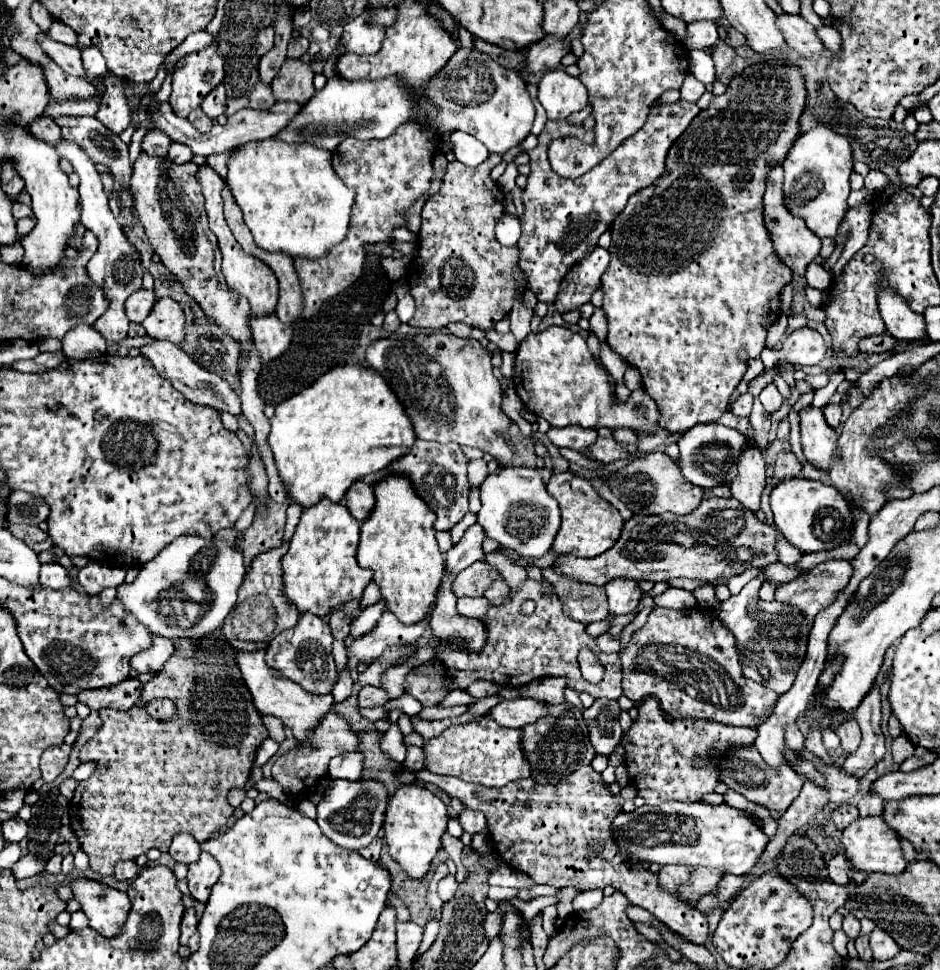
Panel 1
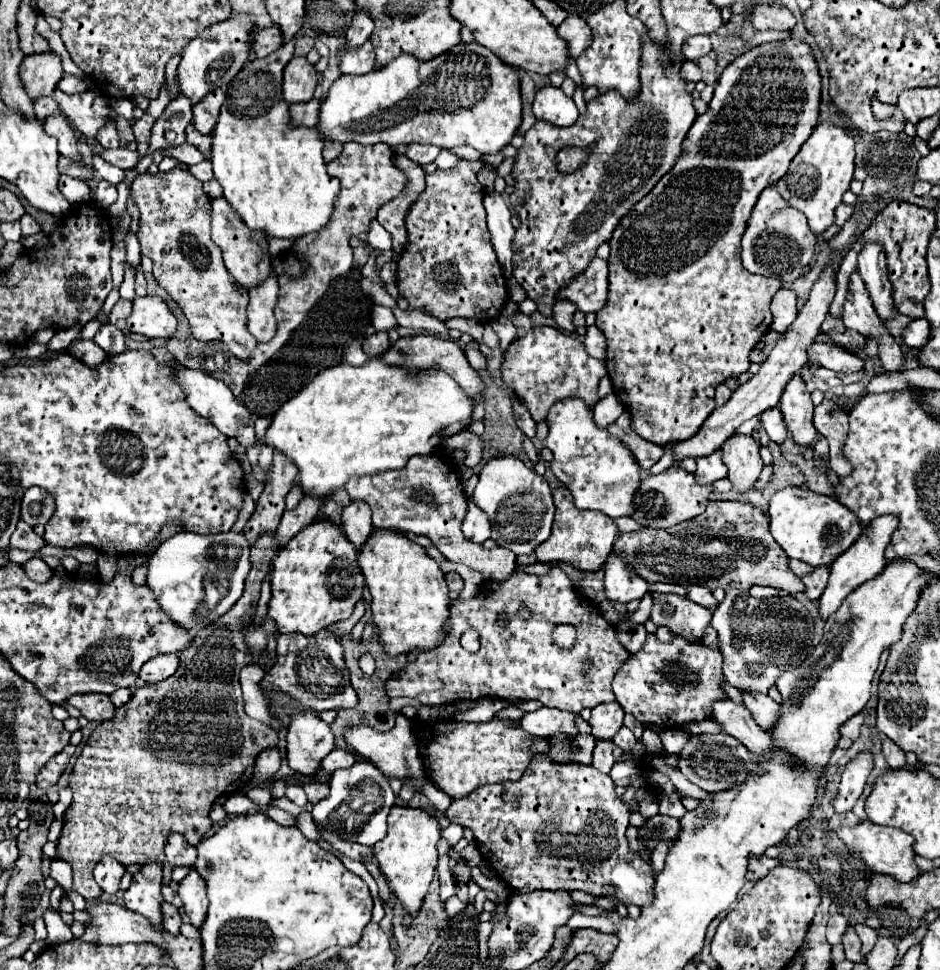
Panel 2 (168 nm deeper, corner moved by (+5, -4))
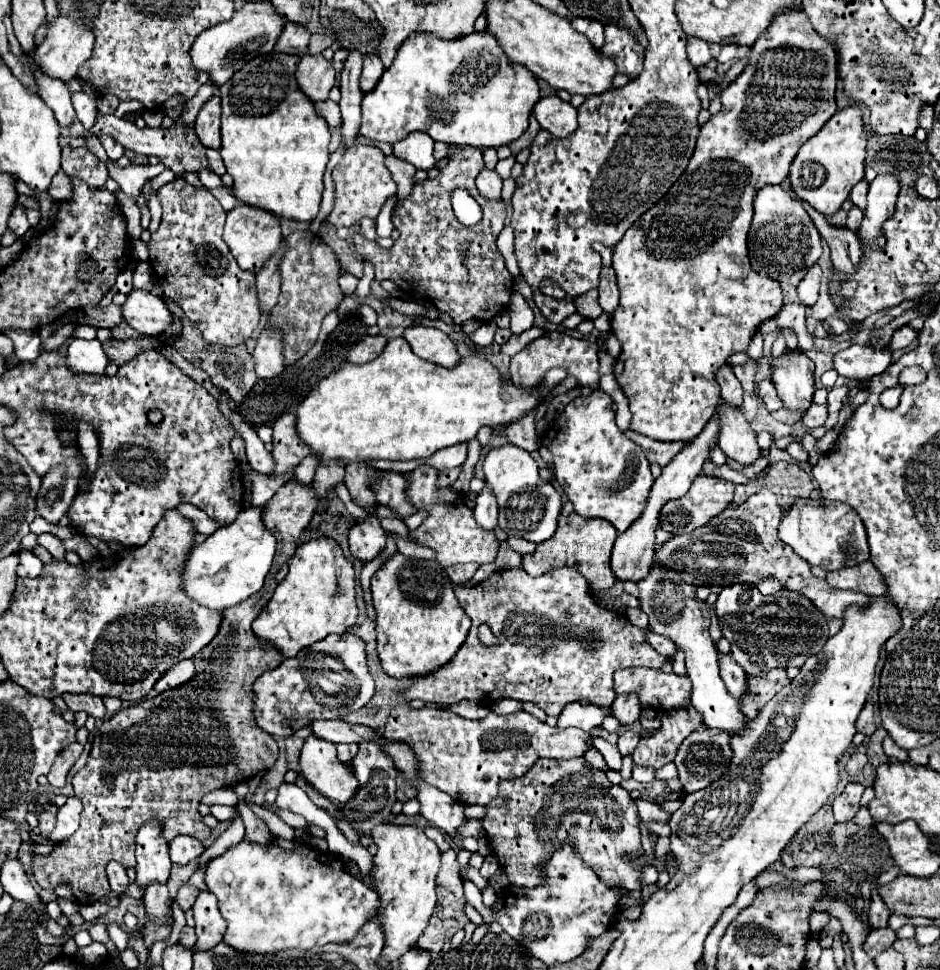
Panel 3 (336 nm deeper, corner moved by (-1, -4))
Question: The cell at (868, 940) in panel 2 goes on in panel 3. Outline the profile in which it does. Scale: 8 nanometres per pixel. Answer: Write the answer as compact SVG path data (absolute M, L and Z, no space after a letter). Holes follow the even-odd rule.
M872 886L872 904L868 910L868 918L872 928L886 928L888 926L888 918L890 918L890 910L886 908L886 904L880 900L878 896L878 886Z

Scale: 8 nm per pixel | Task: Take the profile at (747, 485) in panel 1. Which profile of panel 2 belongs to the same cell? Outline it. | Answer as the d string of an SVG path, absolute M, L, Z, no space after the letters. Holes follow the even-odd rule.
M734 434L726 440L726 444L722 446L722 460L724 464L728 466L728 480L732 482L732 492L734 494L744 494L748 490L754 488L754 482L758 480L764 464L762 464L762 458L760 458L760 446L756 444L756 440L748 434Z

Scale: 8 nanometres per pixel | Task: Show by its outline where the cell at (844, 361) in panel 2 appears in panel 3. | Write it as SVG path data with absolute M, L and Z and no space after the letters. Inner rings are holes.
M852 344L850 348L834 356L834 368L844 378L870 380L876 374L882 374L892 364L890 350L876 350L870 346Z

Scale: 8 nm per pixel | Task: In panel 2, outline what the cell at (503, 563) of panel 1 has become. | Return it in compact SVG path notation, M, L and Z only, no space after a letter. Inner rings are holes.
M440 454L412 456L406 468L378 472L378 476L354 476L354 480L346 484L346 492L352 500L364 500L366 504L370 504L376 528L394 528L402 532L424 534L450 562L466 564L478 570L486 580L504 582L516 570L514 552L506 552L498 546L484 550L482 544L470 544L462 536L460 526L468 512L468 500L464 496L458 470Z

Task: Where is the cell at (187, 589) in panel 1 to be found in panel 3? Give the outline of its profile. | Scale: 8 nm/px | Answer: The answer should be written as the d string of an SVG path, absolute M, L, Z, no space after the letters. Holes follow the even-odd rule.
M256 508L242 510L230 526L218 528L212 536L206 538L204 544L198 544L190 552L182 574L186 594L206 608L224 612L226 608L240 604L262 588L264 578L272 566L274 552L276 538L262 524L260 512Z

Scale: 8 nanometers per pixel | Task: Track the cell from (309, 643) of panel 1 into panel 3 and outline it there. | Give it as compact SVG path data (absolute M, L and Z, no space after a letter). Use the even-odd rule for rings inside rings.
M346 632L344 636L328 636L328 640L320 640L312 644L312 648L306 648L300 656L292 660L282 660L282 664L276 670L270 670L264 676L260 676L254 688L256 692L254 714L258 726L272 736L290 736L294 730L306 726L308 720L318 720L318 718L334 720L346 716L352 710L360 710L374 696L374 680L366 664L364 648L366 644L356 634Z

